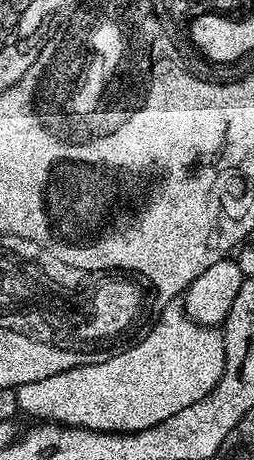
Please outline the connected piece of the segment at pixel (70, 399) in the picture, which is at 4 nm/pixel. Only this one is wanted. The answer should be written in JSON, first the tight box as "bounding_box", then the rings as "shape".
{"bounding_box":[16,301,226,433],"shape":[[[174,301],[161,310],[161,315],[157,319],[157,322],[149,328],[149,332],[145,334],[143,341],[139,341],[131,349],[127,349],[118,355],[113,355],[110,359],[102,363],[92,363],[91,365],[83,365],[75,369],[67,369],[63,373],[55,373],[55,377],[43,377],[43,381],[27,381],[27,385],[16,388],[18,409],[22,416],[30,415],[31,418],[37,419],[33,421],[52,421],[58,425],[76,425],[79,427],[87,427],[90,431],[113,431],[114,429],[120,429],[125,433],[131,431],[146,431],[148,427],[153,427],[156,423],[162,423],[167,417],[179,413],[179,409],[187,409],[189,403],[199,401],[209,393],[221,379],[225,371],[225,363],[226,349],[224,334],[214,326],[194,323],[185,314],[184,306],[182,306],[180,302]]]}

